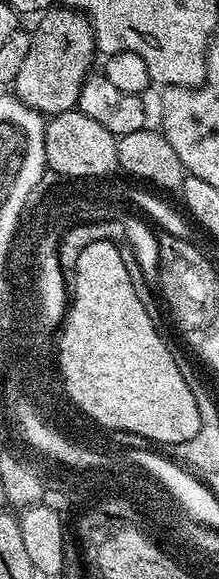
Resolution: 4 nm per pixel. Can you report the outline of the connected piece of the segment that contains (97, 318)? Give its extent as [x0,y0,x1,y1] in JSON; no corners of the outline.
[61,239,199,447]

